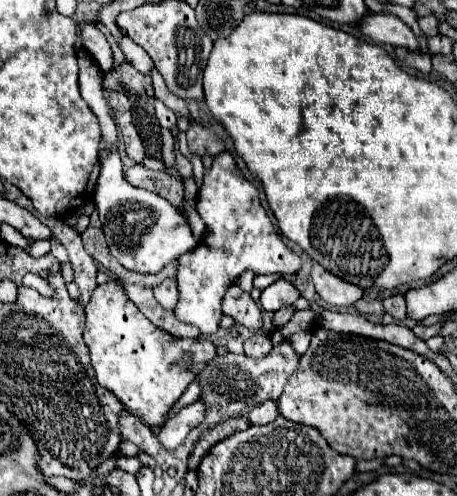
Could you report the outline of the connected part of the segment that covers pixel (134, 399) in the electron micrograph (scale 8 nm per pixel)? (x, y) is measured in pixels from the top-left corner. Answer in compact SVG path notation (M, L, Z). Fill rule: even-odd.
M117 280L99 284L85 308L85 344L91 352L91 366L97 382L111 390L119 402L147 426L163 426L167 410L179 400L183 390L195 380L195 374L215 354L207 338L171 338L153 326L137 306L127 298Z

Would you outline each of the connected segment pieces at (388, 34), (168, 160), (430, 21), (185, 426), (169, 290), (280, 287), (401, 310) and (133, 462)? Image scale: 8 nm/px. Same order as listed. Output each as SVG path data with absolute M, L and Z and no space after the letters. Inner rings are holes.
M369 12L367 22L363 22L363 26L359 26L359 30L365 36L369 36L371 40L381 42L381 44L399 46L399 48L407 48L407 50L413 50L413 52L421 50L419 40L415 38L413 30L393 14Z
M163 130L163 160L165 160L165 170L173 176L179 176L177 170L173 168L173 146L175 146L175 138L169 130Z
M425 16L425 18L419 18L417 22L419 22L419 28L421 28L425 38L437 36L437 24L439 24L439 20L435 16Z
M201 400L185 406L183 410L179 410L173 418L169 418L165 422L165 426L159 430L157 438L159 438L159 444L165 448L165 450L175 450L179 444L183 444L185 436L199 424L203 422L203 404Z
M165 280L163 284L159 284L155 290L155 300L165 308L165 310L173 310L175 302L177 302L177 286L175 280Z
M279 278L279 280L275 280L271 286L267 286L267 288L261 292L261 300L259 300L259 302L261 302L261 306L263 306L267 312L277 312L281 306L295 304L295 300L297 300L299 296L301 296L299 290L297 290L291 282Z
M391 294L391 296L383 298L381 304L383 304L385 312L391 314L393 318L397 318L397 320L405 320L405 318L407 318L407 316L405 316L407 310L405 310L405 302L403 302L403 296L401 296L401 294Z
M119 458L119 460L117 460L117 468L123 470L123 472L137 474L137 470L141 468L141 462L139 462L137 458Z

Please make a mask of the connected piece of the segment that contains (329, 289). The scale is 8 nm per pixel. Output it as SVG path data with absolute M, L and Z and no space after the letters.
M313 262L313 266L311 266L311 280L313 280L315 290L321 296L321 300L331 306L341 306L341 308L353 306L353 302L363 296L363 290L359 286L333 276L317 262Z

